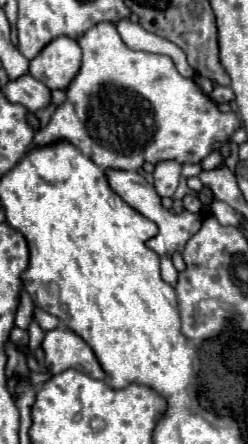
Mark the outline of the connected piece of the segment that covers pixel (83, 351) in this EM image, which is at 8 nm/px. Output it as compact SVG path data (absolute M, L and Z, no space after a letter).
M60 326L46 332L42 348L46 354L44 366L50 374L76 368L78 372L84 372L96 380L106 380L106 374L100 368L92 348L84 340L80 340L80 336L76 336L72 330Z

